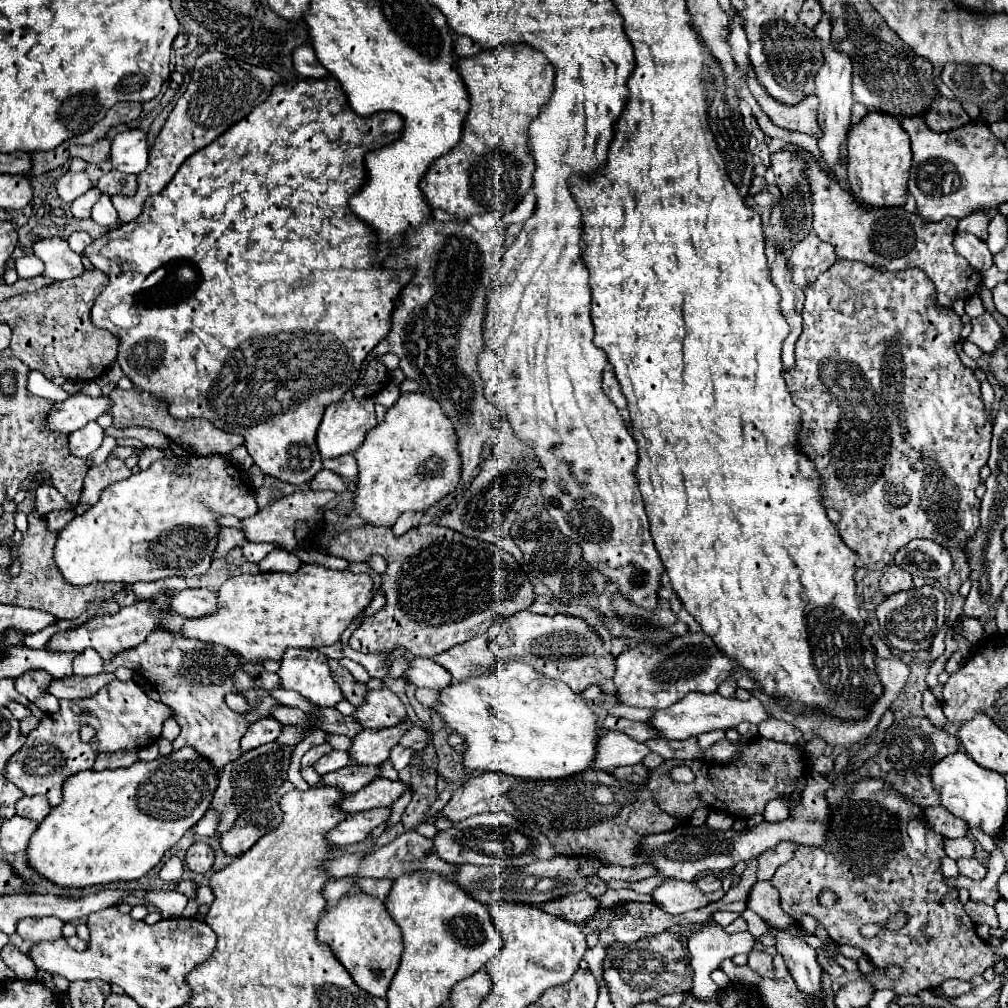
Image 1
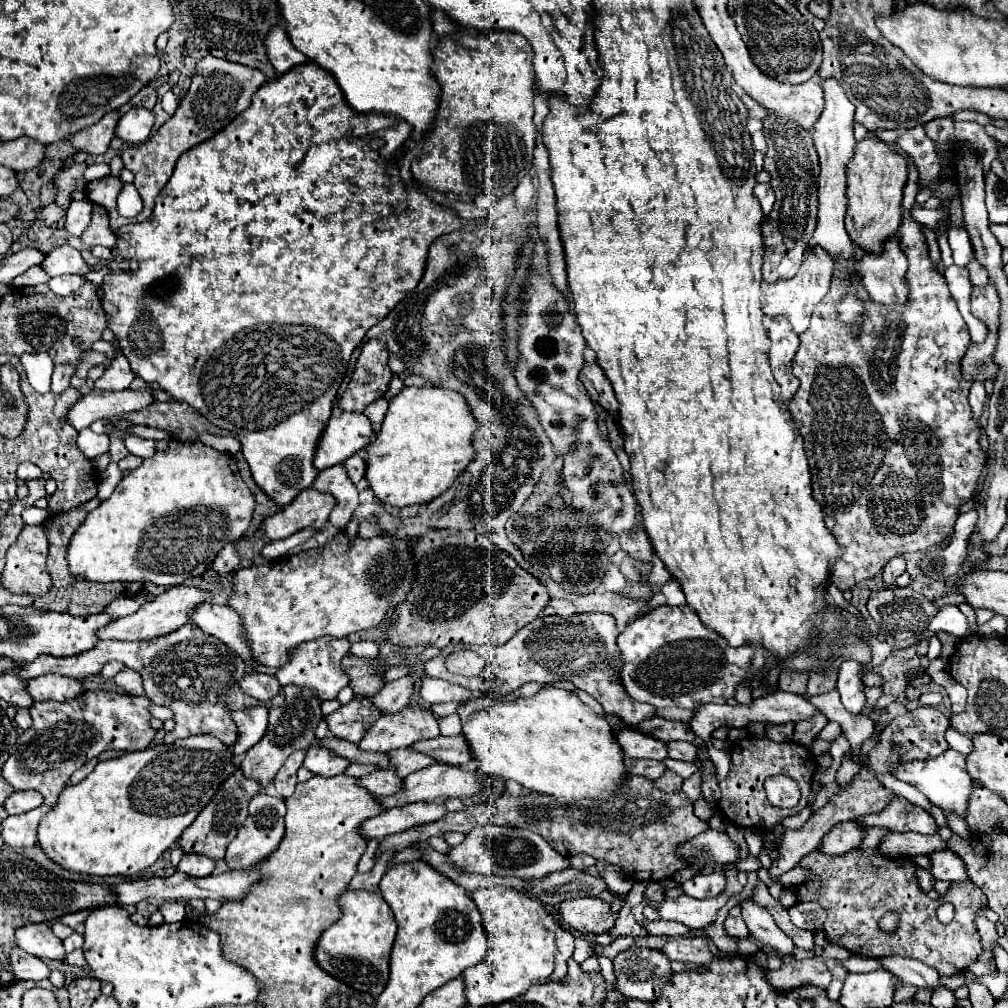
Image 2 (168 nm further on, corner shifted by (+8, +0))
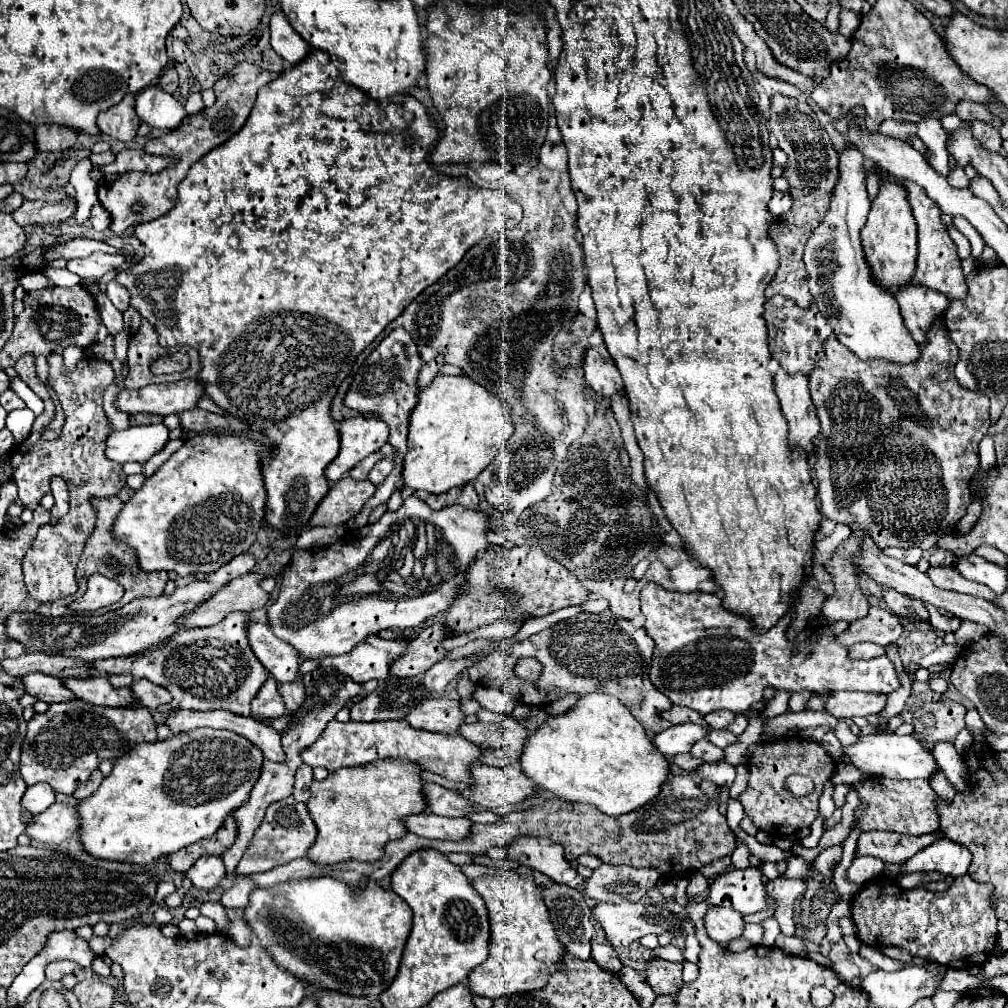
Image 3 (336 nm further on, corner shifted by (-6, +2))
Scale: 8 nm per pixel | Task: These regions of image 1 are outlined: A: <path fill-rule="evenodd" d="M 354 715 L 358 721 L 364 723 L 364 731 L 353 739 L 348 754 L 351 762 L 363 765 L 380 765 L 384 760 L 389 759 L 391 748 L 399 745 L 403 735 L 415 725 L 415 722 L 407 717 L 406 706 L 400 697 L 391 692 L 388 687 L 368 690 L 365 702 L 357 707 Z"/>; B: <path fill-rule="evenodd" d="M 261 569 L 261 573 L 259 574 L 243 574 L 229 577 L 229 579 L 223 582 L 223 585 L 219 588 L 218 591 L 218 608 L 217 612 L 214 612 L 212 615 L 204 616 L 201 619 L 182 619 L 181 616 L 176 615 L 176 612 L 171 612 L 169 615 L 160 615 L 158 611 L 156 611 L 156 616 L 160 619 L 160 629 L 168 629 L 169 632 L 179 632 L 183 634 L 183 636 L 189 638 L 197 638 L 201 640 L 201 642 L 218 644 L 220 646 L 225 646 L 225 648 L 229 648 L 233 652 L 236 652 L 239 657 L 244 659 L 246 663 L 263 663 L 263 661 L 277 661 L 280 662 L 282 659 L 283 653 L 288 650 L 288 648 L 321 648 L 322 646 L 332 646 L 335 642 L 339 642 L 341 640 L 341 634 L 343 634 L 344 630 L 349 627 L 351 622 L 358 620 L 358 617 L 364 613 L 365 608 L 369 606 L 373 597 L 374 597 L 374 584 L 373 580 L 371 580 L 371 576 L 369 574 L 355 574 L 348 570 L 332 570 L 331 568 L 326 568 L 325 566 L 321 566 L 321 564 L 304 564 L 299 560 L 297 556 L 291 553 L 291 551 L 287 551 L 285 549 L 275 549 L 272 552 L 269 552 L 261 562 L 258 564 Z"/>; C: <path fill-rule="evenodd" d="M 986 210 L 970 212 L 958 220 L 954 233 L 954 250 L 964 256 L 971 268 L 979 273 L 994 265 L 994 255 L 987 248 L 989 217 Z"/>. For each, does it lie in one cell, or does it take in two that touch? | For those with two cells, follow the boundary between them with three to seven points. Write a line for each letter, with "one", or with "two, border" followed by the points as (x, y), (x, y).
A: two, border (406, 717), (387, 727), (364, 729)
B: two, border (302, 563), (294, 572), (263, 571), (261, 573)
C: two, border (957, 229), (969, 231), (985, 242)

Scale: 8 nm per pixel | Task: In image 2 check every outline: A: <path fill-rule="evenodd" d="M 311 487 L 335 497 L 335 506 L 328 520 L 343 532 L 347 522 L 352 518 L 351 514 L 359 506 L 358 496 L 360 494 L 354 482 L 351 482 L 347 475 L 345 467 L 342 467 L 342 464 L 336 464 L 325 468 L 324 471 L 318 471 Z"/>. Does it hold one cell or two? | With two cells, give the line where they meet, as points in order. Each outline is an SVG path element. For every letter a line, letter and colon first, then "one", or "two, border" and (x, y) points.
A: one

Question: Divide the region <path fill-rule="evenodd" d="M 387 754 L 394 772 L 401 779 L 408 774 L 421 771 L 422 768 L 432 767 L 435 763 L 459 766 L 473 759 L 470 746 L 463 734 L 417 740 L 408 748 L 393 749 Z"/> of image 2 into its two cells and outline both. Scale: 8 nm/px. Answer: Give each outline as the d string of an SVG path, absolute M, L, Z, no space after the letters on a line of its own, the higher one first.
M463 734L451 737L440 735L437 738L417 740L410 748L433 757L436 763L453 766L465 764L473 759L470 746Z
M398 748L387 752L390 757L391 766L394 772L401 779L412 774L413 772L421 771L422 768L432 767L436 763L433 757L426 756L425 753L415 752L412 748Z

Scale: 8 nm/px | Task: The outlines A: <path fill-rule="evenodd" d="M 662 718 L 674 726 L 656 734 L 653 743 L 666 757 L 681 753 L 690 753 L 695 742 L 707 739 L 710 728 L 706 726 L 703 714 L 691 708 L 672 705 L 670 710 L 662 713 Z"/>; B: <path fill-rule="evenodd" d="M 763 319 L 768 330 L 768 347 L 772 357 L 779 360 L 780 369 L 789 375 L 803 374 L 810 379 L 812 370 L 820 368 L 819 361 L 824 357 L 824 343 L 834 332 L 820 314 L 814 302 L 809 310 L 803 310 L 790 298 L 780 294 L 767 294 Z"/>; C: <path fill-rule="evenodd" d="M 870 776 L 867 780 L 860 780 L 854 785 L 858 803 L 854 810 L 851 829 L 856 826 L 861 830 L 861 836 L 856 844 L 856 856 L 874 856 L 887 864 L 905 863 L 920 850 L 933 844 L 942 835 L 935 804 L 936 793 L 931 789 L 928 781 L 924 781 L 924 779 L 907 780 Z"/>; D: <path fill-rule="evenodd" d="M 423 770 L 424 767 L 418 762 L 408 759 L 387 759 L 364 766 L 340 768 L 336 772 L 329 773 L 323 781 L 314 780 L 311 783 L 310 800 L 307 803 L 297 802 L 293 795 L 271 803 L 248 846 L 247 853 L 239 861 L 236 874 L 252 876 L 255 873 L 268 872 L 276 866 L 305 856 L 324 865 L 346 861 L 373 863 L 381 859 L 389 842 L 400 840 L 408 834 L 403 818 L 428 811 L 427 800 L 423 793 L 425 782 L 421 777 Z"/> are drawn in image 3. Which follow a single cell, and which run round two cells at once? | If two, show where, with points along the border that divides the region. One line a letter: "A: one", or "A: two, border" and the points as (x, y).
A: two, border (704, 724), (688, 720), (674, 725)
B: one
C: two, border (939, 831), (920, 835), (908, 835), (906, 833), (872, 829), (861, 833)
D: two, border (306, 803), (308, 814), (316, 825), (317, 831), (316, 837), (306, 855)

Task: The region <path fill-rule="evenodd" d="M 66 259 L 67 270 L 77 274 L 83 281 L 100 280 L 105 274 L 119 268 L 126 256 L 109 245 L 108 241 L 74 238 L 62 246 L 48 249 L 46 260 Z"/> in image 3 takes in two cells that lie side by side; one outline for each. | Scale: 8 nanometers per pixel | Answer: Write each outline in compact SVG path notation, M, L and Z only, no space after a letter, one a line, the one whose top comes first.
M74 238L74 240L67 241L62 246L53 246L48 249L46 260L55 259L79 259L86 258L94 252L116 254L118 250L109 245L108 241L89 240L89 238Z
M94 252L86 258L67 261L67 270L77 274L83 281L100 280L105 274L119 268L125 262L126 256L120 253Z

